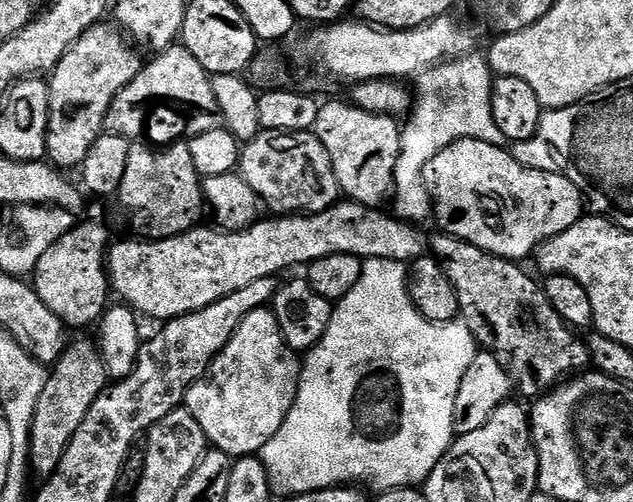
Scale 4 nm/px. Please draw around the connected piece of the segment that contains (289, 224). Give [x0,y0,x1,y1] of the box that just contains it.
[105,200,429,324]

